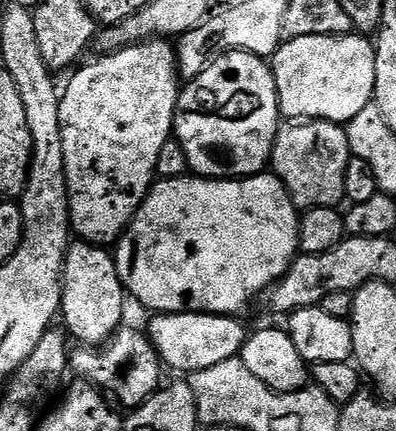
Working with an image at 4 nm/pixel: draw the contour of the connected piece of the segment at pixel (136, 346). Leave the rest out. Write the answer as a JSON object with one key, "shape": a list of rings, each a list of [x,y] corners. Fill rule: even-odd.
{"shape":[[[119,329],[102,348],[79,348],[76,354],[74,351],[70,355],[69,366],[79,373],[80,379],[99,387],[104,395],[110,396],[124,411],[130,412],[145,404],[161,389],[165,382],[165,367],[146,333],[127,329]]]}

